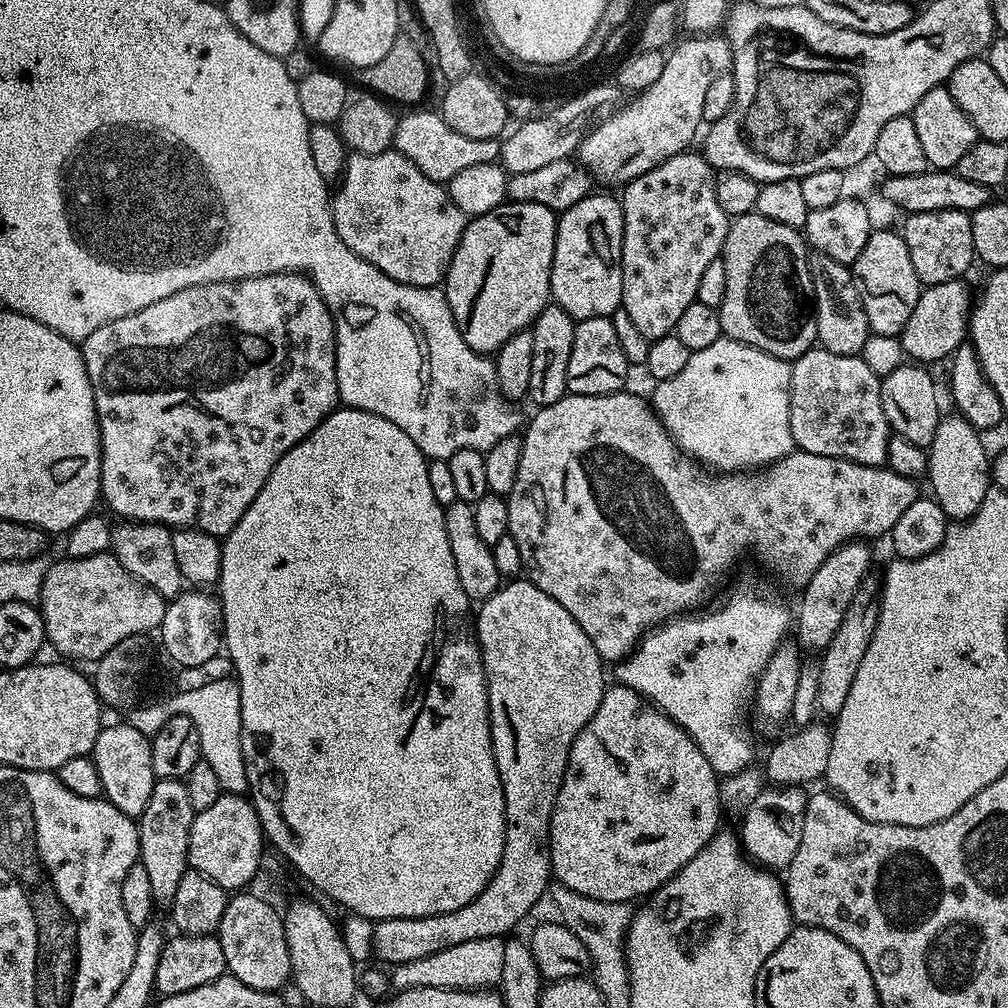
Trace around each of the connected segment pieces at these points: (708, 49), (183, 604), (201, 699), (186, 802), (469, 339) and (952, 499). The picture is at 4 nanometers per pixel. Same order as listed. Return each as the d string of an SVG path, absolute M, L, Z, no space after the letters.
M696 34L684 39L688 40L681 39L665 55L658 82L629 99L632 101L628 105L625 103L611 116L604 117L580 143L579 163L599 183L601 180L604 184L617 186L629 184L634 178L654 170L654 166L666 162L666 158L685 151L691 145L688 143L695 138L696 131L697 136L701 131L706 89L714 78L731 73L732 51L728 40L720 34Z
M185 590L167 601L158 629L164 652L180 668L199 666L221 651L224 634L224 611L215 595L204 590Z
M229 678L209 683L198 690L185 693L176 690L172 694L169 700L160 700L157 704L141 703L133 707L127 713L126 722L134 726L134 730L142 730L142 734L151 738L158 734L158 730L162 730L162 726L171 716L190 718L200 735L201 757L210 762L210 766L214 766L214 774L218 774L221 789L228 794L247 793L248 779L242 758L242 698L239 683Z
M157 780L154 790L150 790L150 802L146 802L146 810L138 817L140 829L140 859L138 863L146 866L146 874L150 877L150 891L154 893L157 905L170 906L174 902L174 894L178 891L178 882L182 882L188 867L188 847L190 846L190 826L197 812L190 806L190 798L186 794L183 780Z
M505 202L465 223L464 233L454 250L454 258L444 275L442 287L446 302L454 314L454 322L462 338L466 338L466 346L475 352L495 353L506 338L531 329L540 311L550 302L557 219L557 213L546 206Z
M959 414L945 415L926 451L928 471L926 480L932 483L931 495L940 503L945 517L959 522L968 519L988 498L990 491L990 452L980 441L981 433Z

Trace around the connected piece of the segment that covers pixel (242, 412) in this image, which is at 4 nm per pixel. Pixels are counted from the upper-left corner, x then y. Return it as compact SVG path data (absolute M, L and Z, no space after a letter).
M275 272L265 276L243 276L240 280L223 280L190 286L114 322L106 322L82 342L86 374L94 390L94 406L100 427L100 495L114 515L124 522L163 524L169 529L196 528L223 538L238 526L242 514L258 498L258 490L270 478L270 470L297 442L308 435L340 404L336 373L336 327L330 310L307 276L298 272Z

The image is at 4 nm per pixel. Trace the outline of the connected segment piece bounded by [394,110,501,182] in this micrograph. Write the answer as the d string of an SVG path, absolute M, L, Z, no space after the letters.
M420 110L405 111L408 113L397 119L394 148L406 158L410 158L410 162L414 162L414 166L418 166L418 170L422 170L422 174L426 174L426 178L447 182L450 178L454 178L454 174L467 170L469 166L499 161L501 146L499 139L466 138L466 134L458 134L458 130L450 127L439 111L416 111Z

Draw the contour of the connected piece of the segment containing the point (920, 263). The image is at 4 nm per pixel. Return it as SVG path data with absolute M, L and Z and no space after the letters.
M930 210L929 212L913 212L905 215L902 235L906 242L906 250L910 250L910 262L914 262L914 274L918 274L921 285L941 284L961 279L971 264L976 260L974 250L974 234L970 234L971 215L958 210Z

